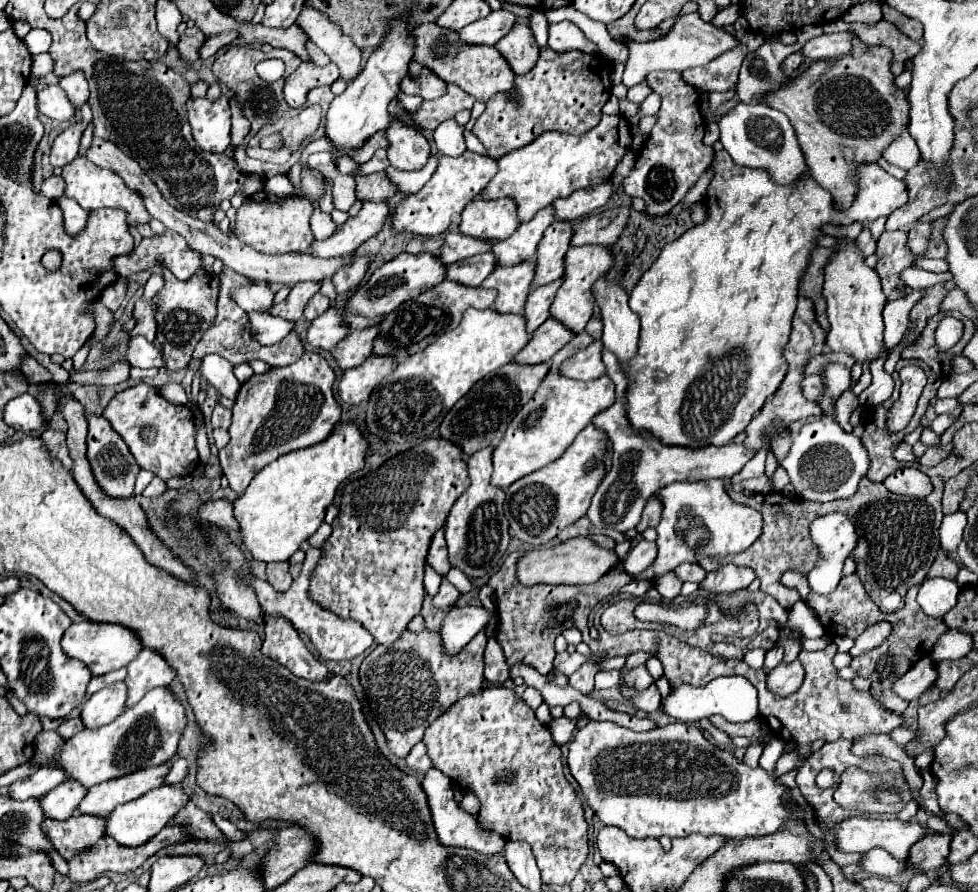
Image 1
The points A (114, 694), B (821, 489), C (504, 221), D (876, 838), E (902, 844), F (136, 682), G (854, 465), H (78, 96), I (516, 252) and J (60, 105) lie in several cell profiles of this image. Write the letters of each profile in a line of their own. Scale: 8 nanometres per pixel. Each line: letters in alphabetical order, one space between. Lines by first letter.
A
B G
C
D E
F
H
I
J

